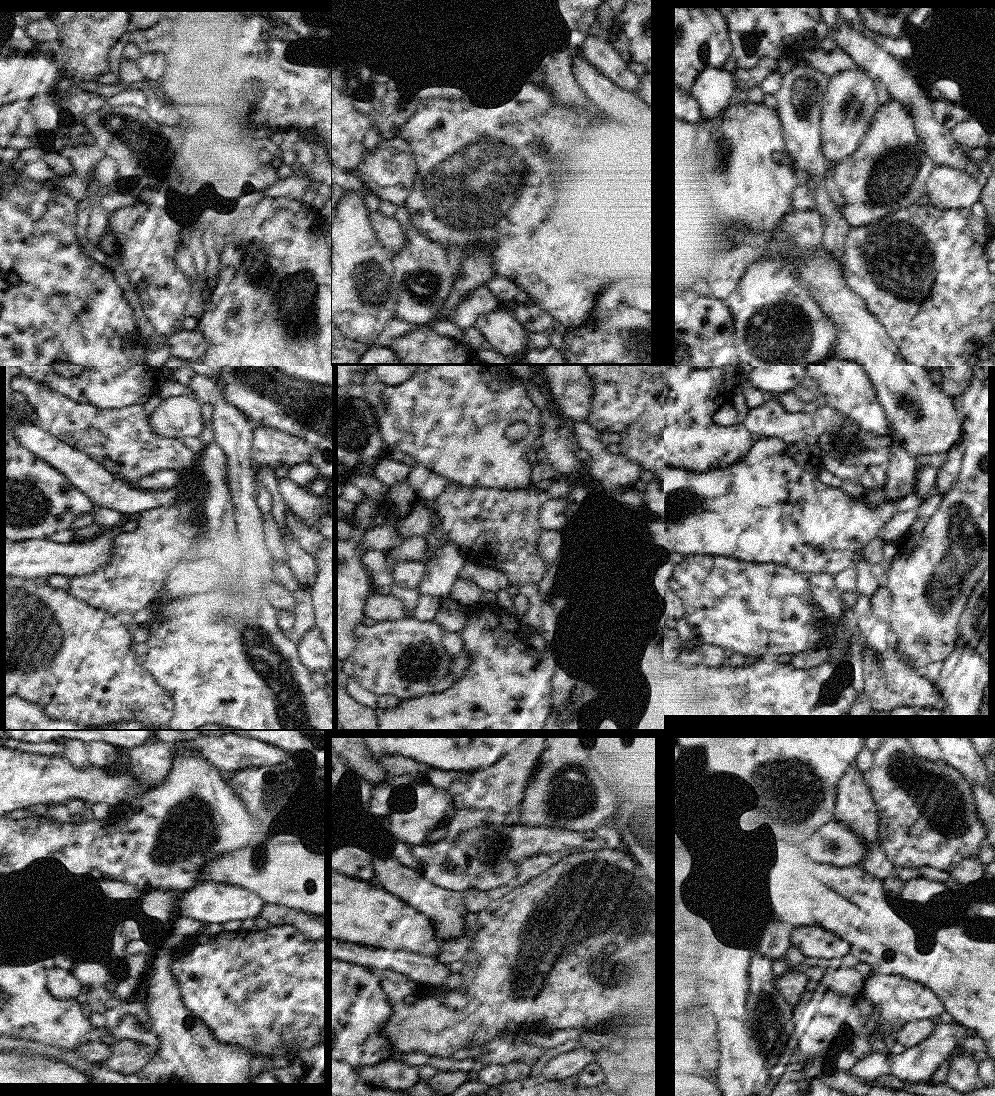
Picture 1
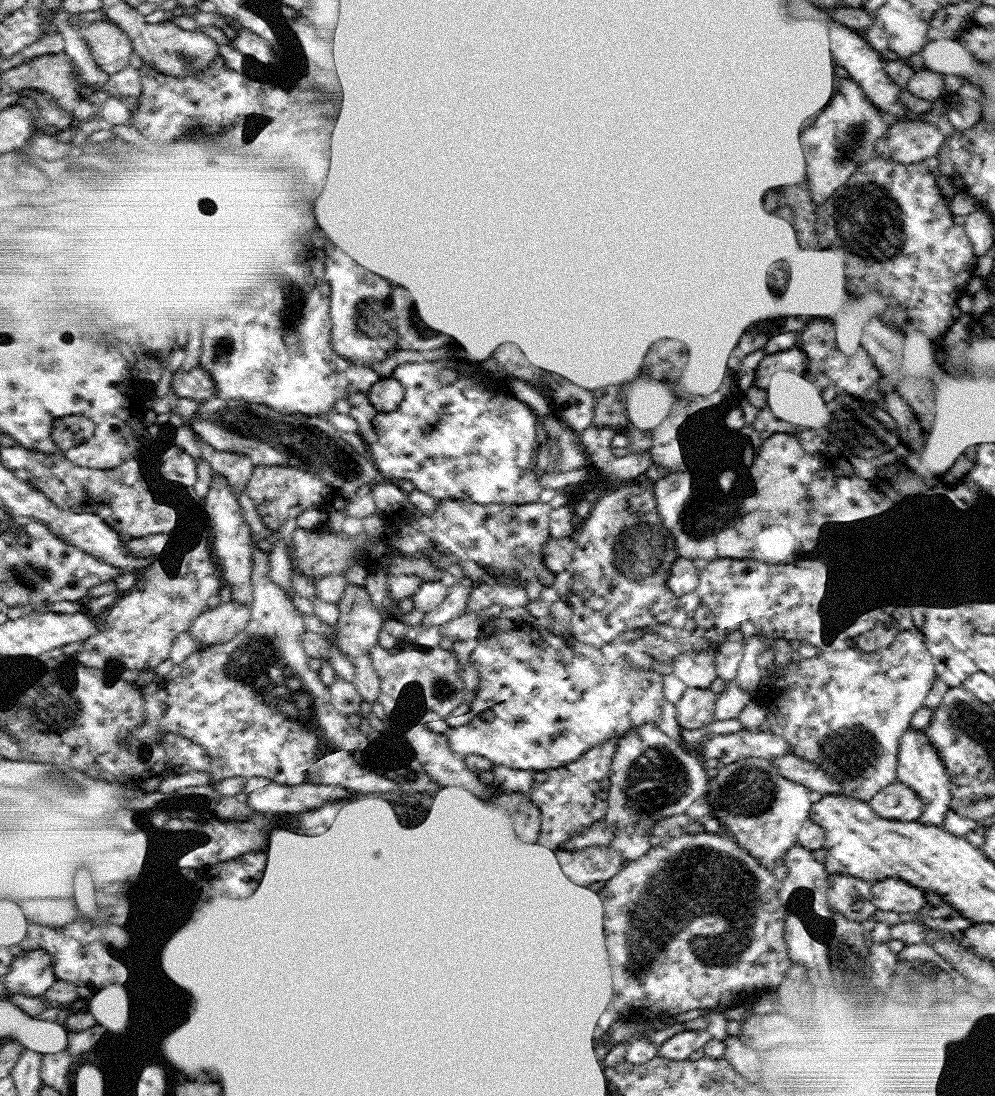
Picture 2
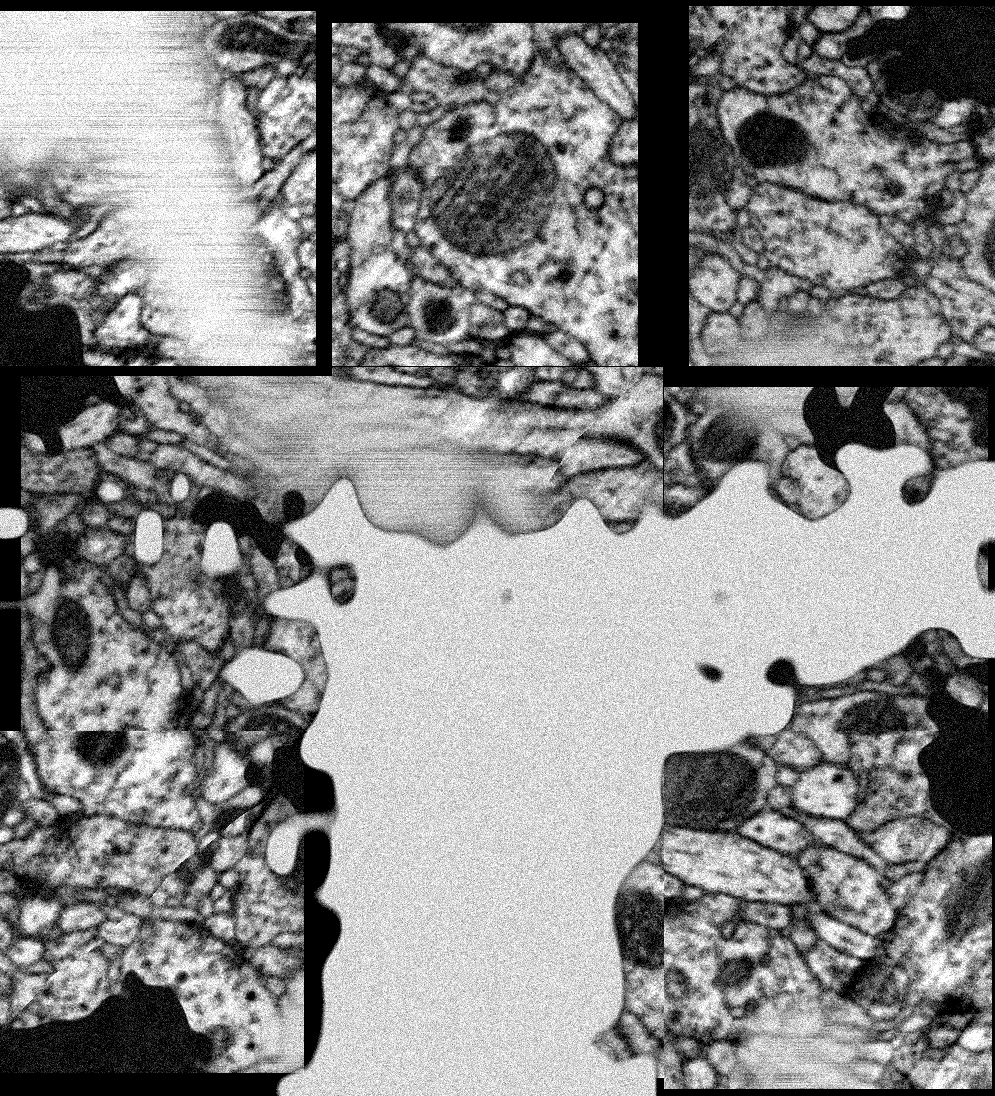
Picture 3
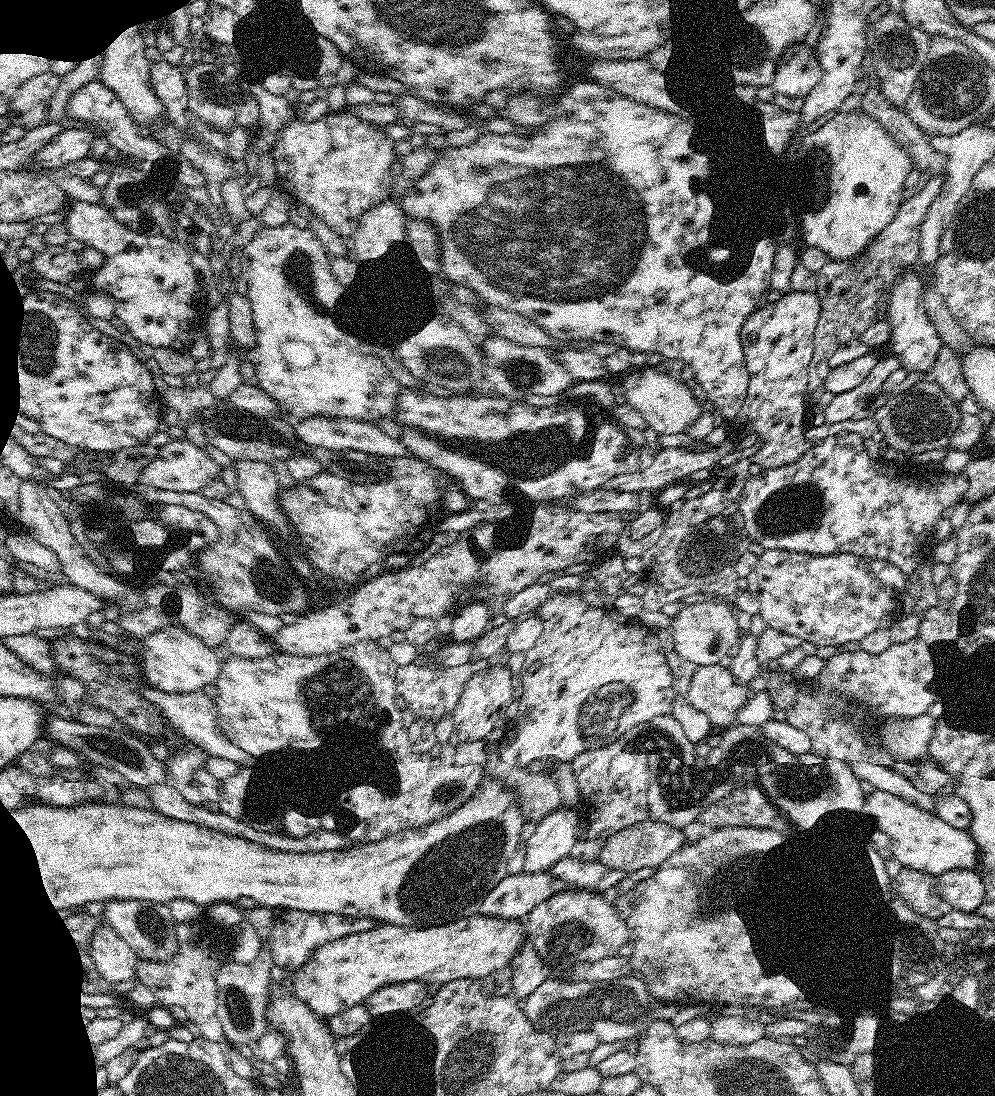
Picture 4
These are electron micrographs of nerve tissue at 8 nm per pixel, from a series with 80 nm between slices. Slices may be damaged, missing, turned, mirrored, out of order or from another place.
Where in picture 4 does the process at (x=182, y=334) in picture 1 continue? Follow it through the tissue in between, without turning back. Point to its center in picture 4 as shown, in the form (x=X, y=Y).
(x=251, y=398)

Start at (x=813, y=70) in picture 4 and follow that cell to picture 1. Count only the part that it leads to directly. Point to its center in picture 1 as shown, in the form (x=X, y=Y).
(x=714, y=90)

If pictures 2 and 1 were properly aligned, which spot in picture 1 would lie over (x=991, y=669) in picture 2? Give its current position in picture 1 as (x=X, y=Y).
(x=916, y=699)

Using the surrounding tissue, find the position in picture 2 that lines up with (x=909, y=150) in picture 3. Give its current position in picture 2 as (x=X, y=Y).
(x=863, y=490)

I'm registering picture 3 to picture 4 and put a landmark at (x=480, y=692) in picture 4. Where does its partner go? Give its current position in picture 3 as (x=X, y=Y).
(x=67, y=974)

